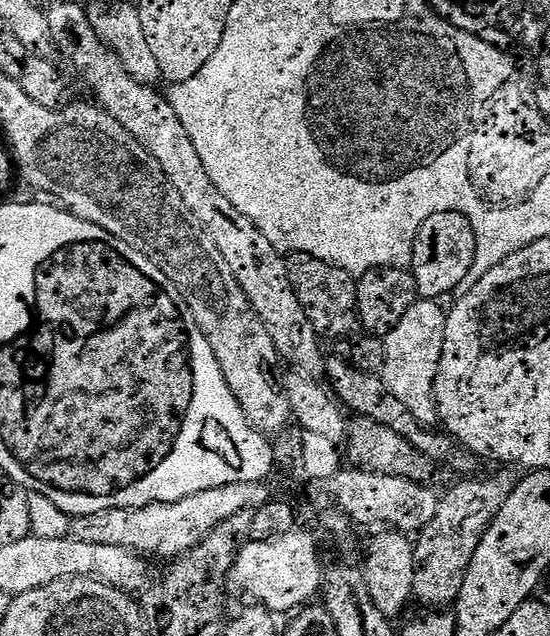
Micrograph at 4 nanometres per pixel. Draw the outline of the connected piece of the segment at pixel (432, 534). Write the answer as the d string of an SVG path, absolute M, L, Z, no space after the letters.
M501 468L501 473L496 473L493 477L473 476L471 479L460 479L460 482L441 499L432 509L432 518L430 523L425 525L418 534L418 540L414 545L416 554L416 570L414 571L414 587L411 592L421 601L424 607L448 607L455 602L462 587L462 579L470 567L470 559L474 559L474 551L478 551L478 543L486 535L490 523L502 511L502 503L510 499L518 480L517 474L511 468Z

